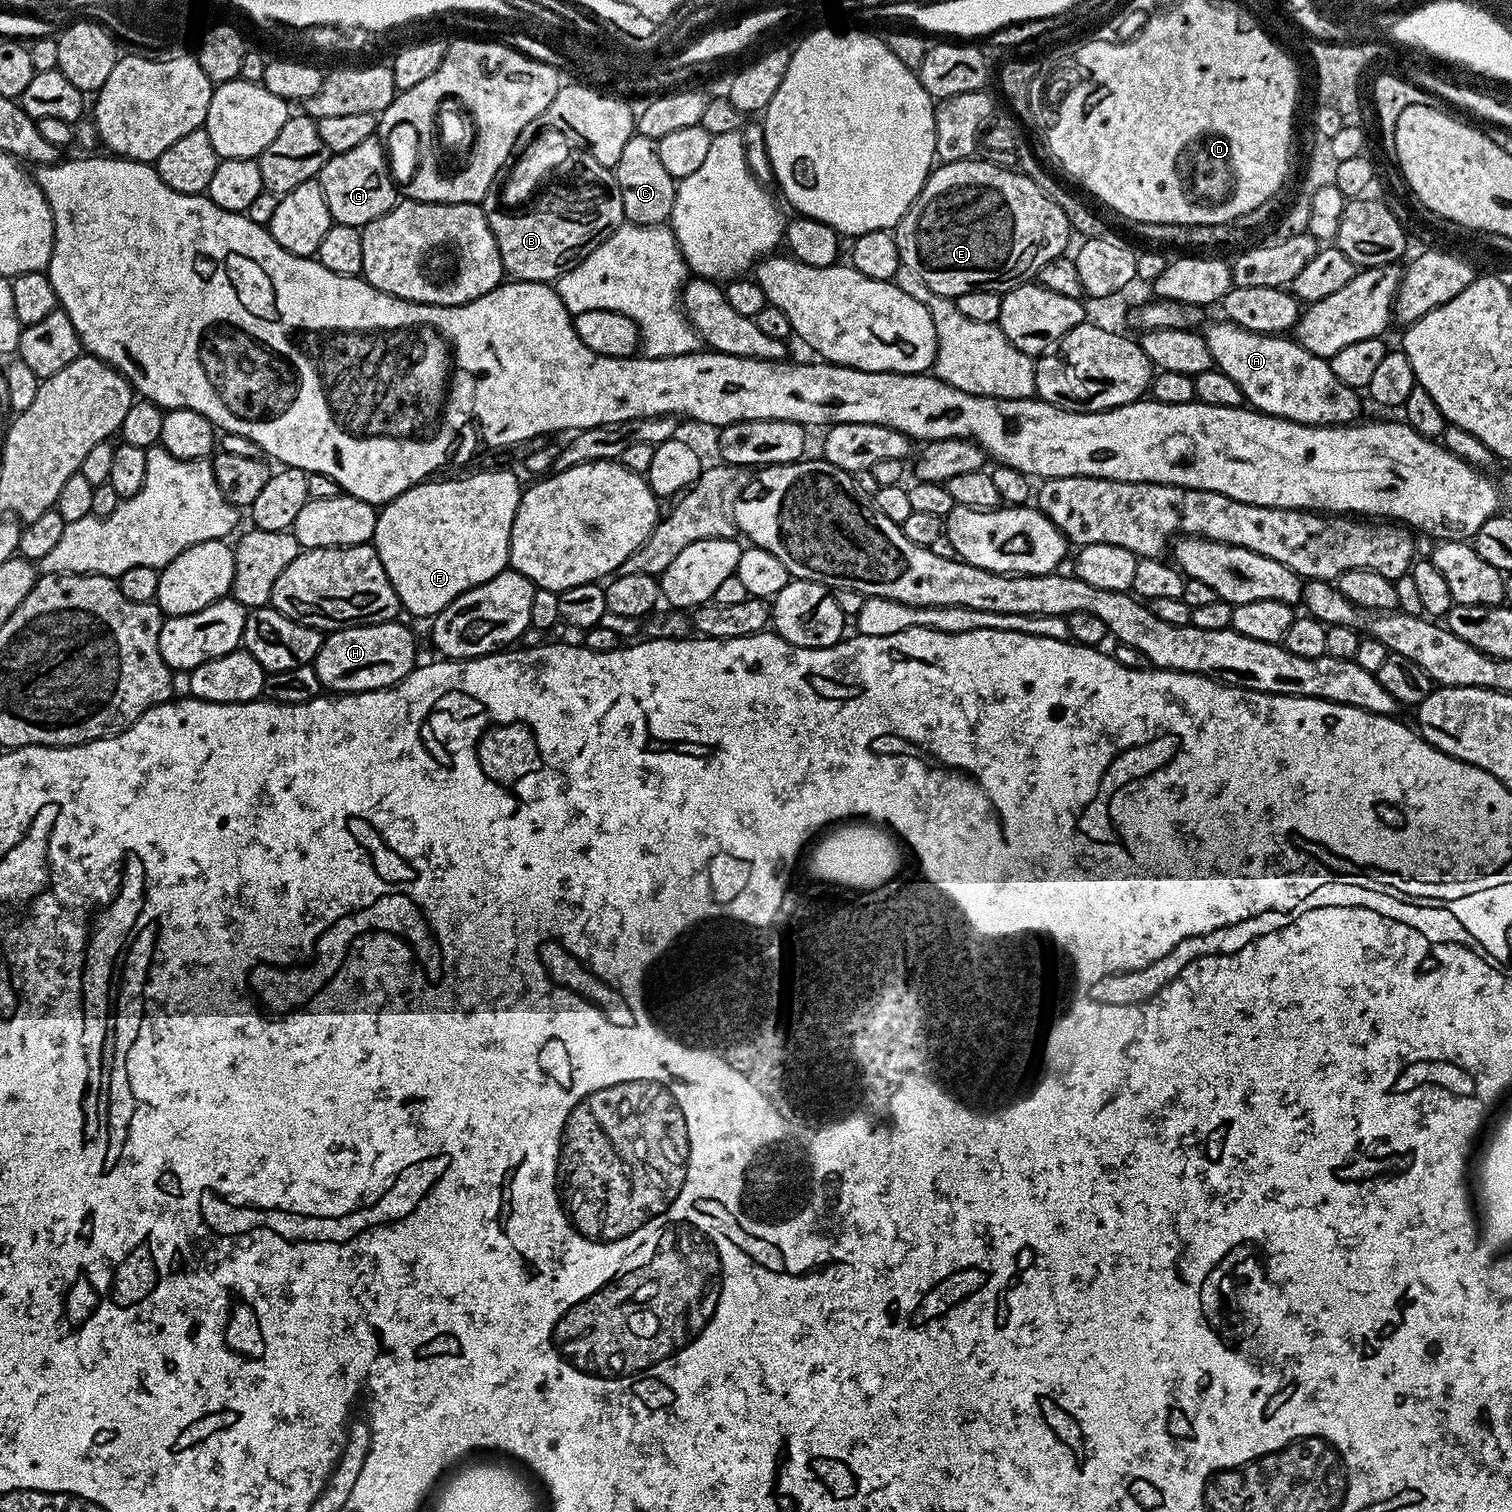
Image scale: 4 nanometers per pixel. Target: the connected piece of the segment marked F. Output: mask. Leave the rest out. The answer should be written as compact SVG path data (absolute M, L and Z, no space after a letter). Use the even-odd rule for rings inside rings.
M476 472L473 474L473 476L464 476L461 478L461 480L436 480L440 478L432 478L429 479L427 482L421 482L418 484L415 484L413 488L410 490L406 490L399 496L398 498L394 498L389 502L389 504L383 505L379 509L378 515L376 517L376 525L374 526L374 534L371 538L371 545L373 548L376 549L376 553L378 554L378 558L382 562L382 566L386 570L386 574L390 578L390 582L394 586L394 590L398 594L398 598L400 599L400 606L401 609L405 613L407 612L413 612L416 616L425 616L425 618L431 618L434 616L437 616L438 613L443 610L443 608L446 607L450 602L454 602L454 598L458 598L460 595L462 595L463 592L466 590L470 590L471 588L476 588L479 586L479 584L484 584L489 580L490 578L494 578L498 575L498 573L505 571L509 567L508 563L508 547L510 546L510 534L512 533L512 527L514 526L514 514L518 510L518 506L520 505L520 493L522 491L522 484L519 484L518 481L516 481L516 476L512 472Z

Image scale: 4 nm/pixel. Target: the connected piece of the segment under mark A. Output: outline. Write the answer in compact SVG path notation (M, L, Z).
M1231 322L1223 323L1209 323L1202 332L1212 363L1238 382L1238 390L1242 390L1245 401L1255 411L1293 420L1295 424L1317 426L1351 424L1359 417L1356 415L1360 412L1361 393L1338 382L1325 357L1310 354L1310 350L1287 335L1251 332Z

